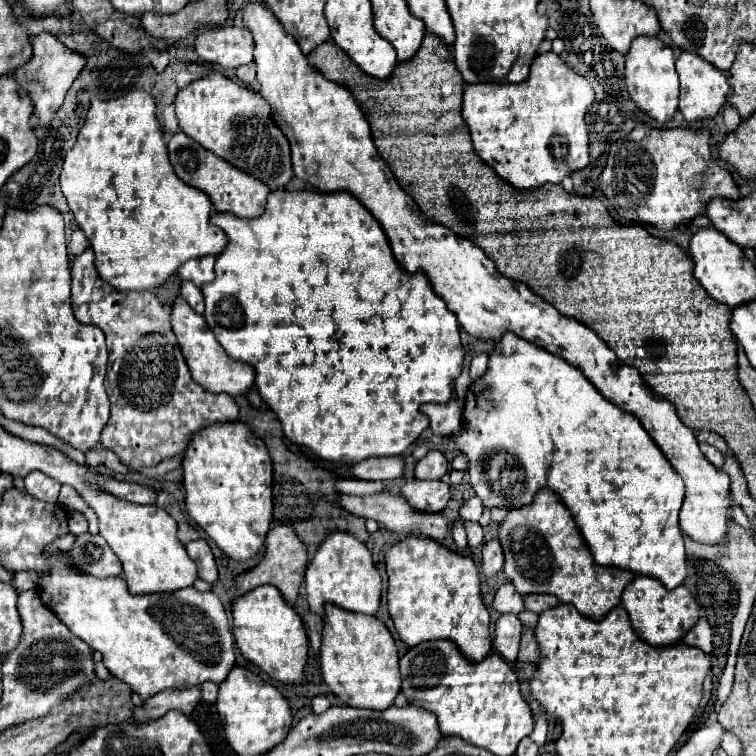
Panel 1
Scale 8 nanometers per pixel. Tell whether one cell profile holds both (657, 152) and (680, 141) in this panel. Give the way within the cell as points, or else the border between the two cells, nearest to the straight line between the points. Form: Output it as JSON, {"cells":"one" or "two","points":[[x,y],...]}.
{"cells":"one","points":[[670,142]]}

